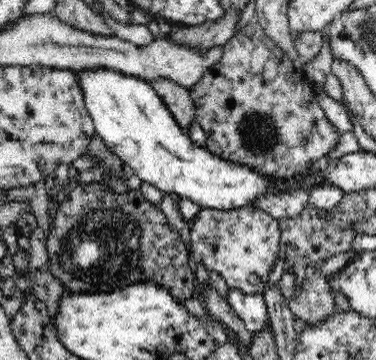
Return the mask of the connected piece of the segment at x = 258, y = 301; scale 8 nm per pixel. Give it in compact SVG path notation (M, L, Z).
M229 288L227 301L250 332L259 333L270 327L269 314L262 294L244 294L238 289Z

